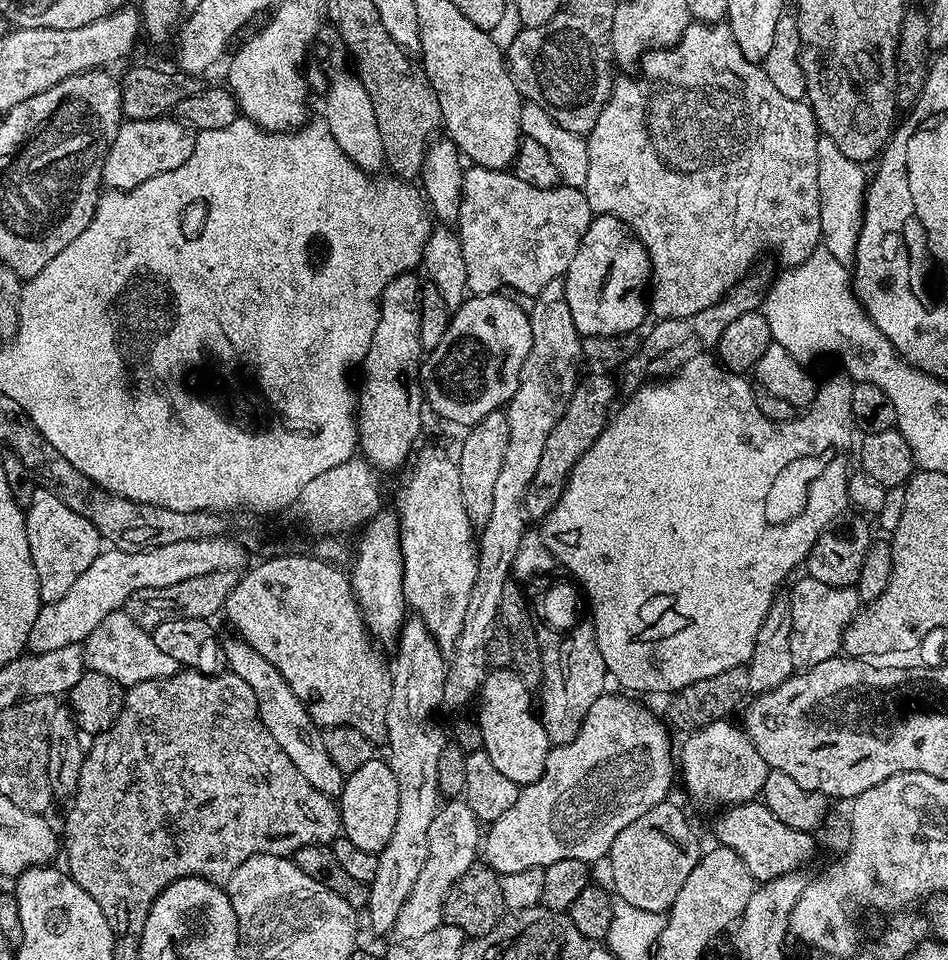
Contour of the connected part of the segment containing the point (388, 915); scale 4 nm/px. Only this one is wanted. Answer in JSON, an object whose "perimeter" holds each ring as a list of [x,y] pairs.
{"perimeter":[[[408,618],[395,641],[396,657],[391,657],[392,689],[390,710],[386,710],[388,738],[386,759],[398,778],[398,823],[390,842],[378,853],[378,874],[368,890],[368,924],[376,932],[391,933],[396,925],[398,910],[406,902],[422,866],[426,866],[426,850],[430,822],[434,822],[442,795],[438,784],[438,756],[446,743],[446,732],[440,729],[435,712],[444,702],[445,653],[418,618]]]}

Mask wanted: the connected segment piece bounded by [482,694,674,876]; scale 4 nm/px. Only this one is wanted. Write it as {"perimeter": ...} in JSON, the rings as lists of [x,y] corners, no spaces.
{"perimeter":[[[605,694],[598,697],[594,706],[590,706],[574,742],[555,745],[546,758],[546,770],[542,770],[542,778],[538,778],[538,782],[533,784],[523,785],[518,794],[518,802],[514,802],[514,806],[510,806],[510,810],[506,810],[506,814],[502,814],[502,818],[491,821],[489,828],[492,829],[489,832],[487,829],[482,840],[482,856],[488,867],[493,868],[500,876],[518,874],[519,871],[528,871],[531,868],[545,869],[554,862],[562,862],[562,858],[578,858],[585,862],[603,861],[608,855],[614,838],[618,838],[618,833],[621,830],[626,830],[626,826],[630,826],[630,822],[634,822],[634,818],[642,818],[642,814],[646,814],[646,810],[650,810],[650,806],[661,804],[664,800],[669,799],[670,793],[668,791],[672,788],[672,776],[674,780],[674,744],[672,748],[672,740],[668,737],[669,729],[661,717],[660,721],[650,709],[643,708],[636,701],[639,699],[624,696]]]}

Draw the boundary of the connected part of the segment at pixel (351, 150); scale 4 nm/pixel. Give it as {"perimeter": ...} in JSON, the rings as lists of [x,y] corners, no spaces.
{"perimeter":[[[339,38],[333,39],[332,48],[333,52],[326,56],[328,91],[322,96],[322,119],[328,124],[330,134],[334,134],[334,142],[338,142],[338,146],[346,154],[346,158],[350,158],[350,162],[358,165],[363,172],[379,173],[376,171],[385,167],[384,151],[382,137],[378,135],[378,122],[374,119],[374,106],[370,102],[370,94],[366,94],[366,86],[362,86],[360,77],[346,63],[345,46]]]}

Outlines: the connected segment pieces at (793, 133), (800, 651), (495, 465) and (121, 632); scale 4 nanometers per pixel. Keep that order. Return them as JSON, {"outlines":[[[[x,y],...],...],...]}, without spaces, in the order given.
{"outlines":[[[[703,22],[689,23],[688,28],[682,34],[676,44],[666,48],[654,48],[651,52],[644,53],[640,58],[636,77],[628,76],[632,74],[617,75],[612,81],[612,93],[608,95],[606,106],[602,110],[602,114],[598,114],[598,122],[594,122],[594,130],[587,133],[588,153],[590,154],[590,166],[586,173],[586,186],[582,189],[584,197],[590,202],[590,210],[600,218],[614,217],[628,225],[632,229],[634,235],[643,242],[646,259],[650,265],[650,312],[656,320],[669,320],[670,318],[686,318],[686,314],[698,314],[702,310],[706,310],[706,306],[710,306],[714,302],[718,302],[721,296],[732,289],[736,283],[749,271],[748,268],[767,248],[773,248],[774,251],[780,252],[781,265],[791,266],[801,264],[810,256],[814,249],[821,247],[820,220],[819,220],[819,190],[818,190],[818,142],[821,133],[816,126],[816,119],[812,113],[812,107],[804,100],[795,100],[794,98],[786,98],[786,94],[775,88],[774,82],[770,82],[770,78],[764,73],[763,67],[755,60],[748,60],[742,50],[738,50],[738,42],[734,42],[734,34],[730,34],[727,23],[717,22],[715,24],[705,24]]],[[[804,574],[793,586],[792,592],[790,591],[790,599],[790,658],[793,669],[813,668],[818,666],[818,662],[834,658],[841,651],[844,632],[862,607],[860,595],[856,593],[855,587],[826,586],[826,582],[818,582]]],[[[507,411],[486,414],[486,418],[471,425],[465,432],[468,433],[460,444],[460,453],[455,453],[454,459],[458,466],[458,483],[462,486],[462,503],[466,505],[466,518],[470,518],[473,529],[479,530],[486,526],[494,507],[494,485],[502,471],[509,434]]],[[[126,610],[106,614],[106,618],[94,626],[82,647],[87,671],[106,674],[106,678],[114,678],[114,682],[123,684],[125,689],[134,687],[138,682],[170,678],[175,672],[181,671],[180,664],[155,644],[151,631],[138,626],[138,622],[134,622]]]]}

